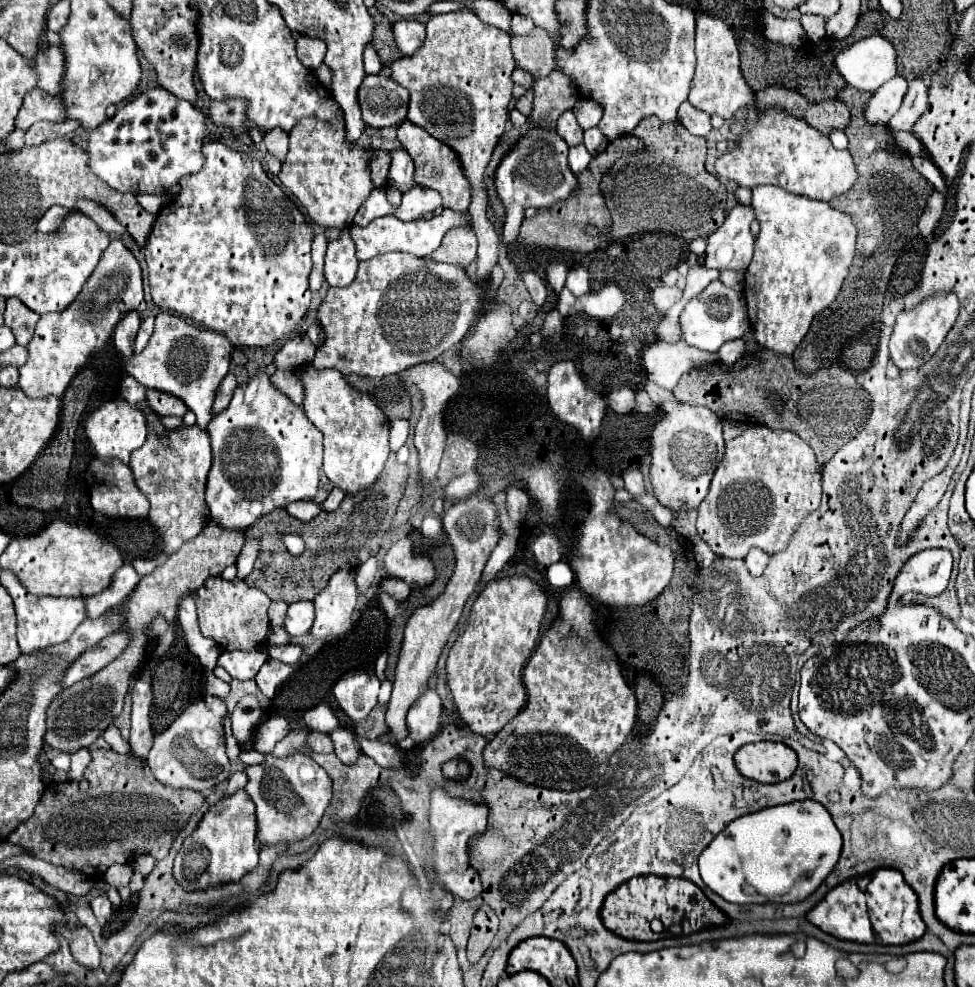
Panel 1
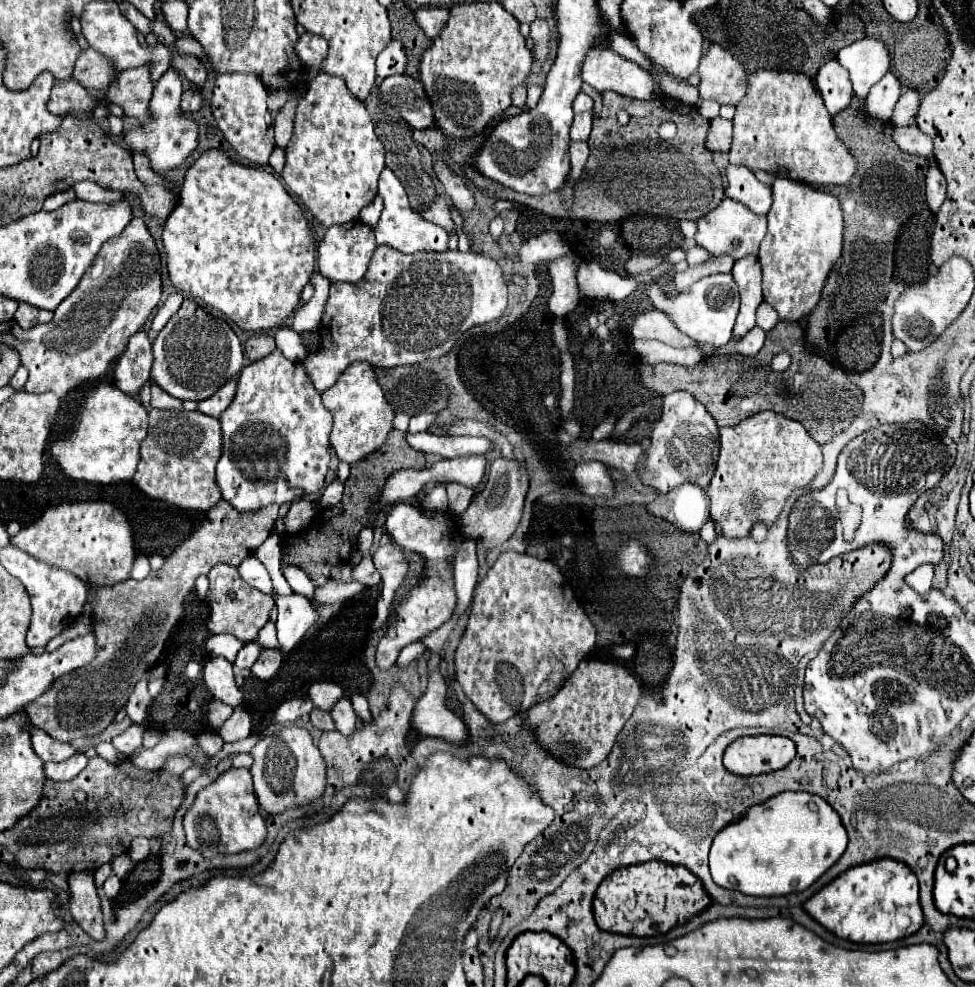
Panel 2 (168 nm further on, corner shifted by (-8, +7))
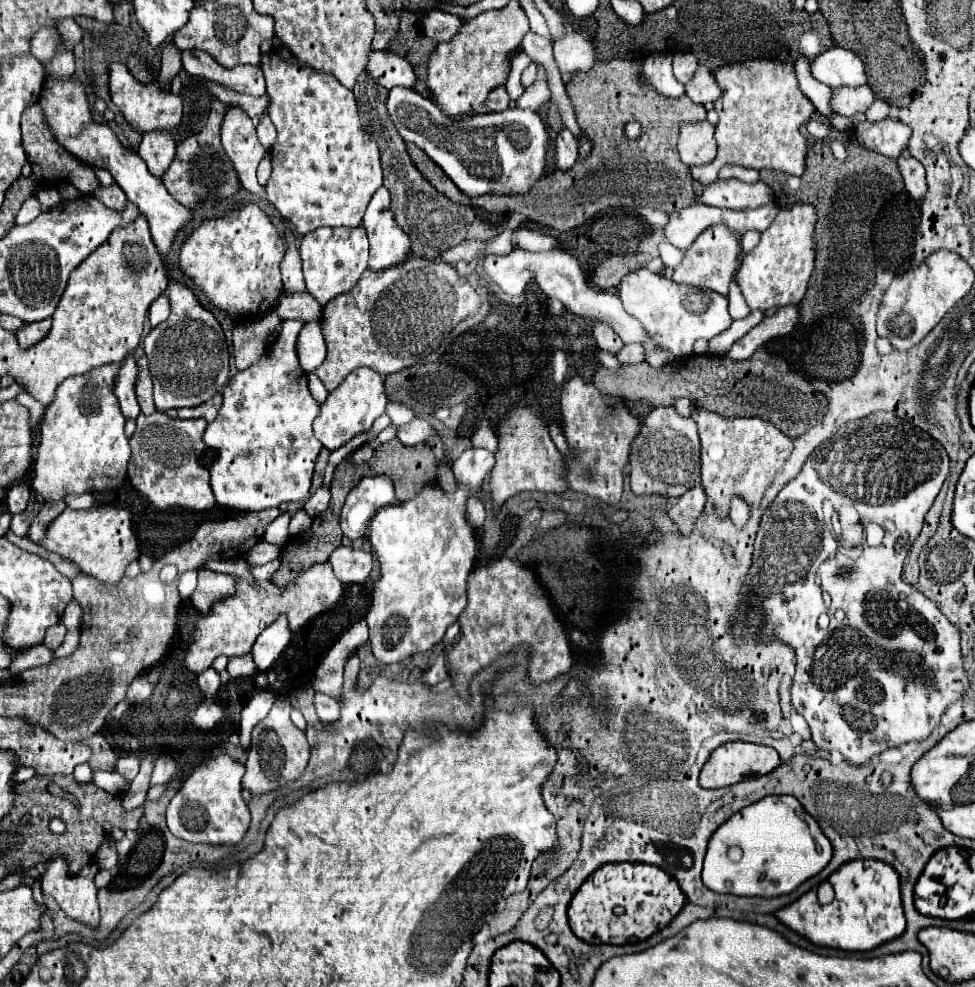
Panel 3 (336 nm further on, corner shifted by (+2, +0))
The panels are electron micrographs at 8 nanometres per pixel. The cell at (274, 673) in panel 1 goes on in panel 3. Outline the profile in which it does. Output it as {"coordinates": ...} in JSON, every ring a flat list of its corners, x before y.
{"coordinates":[[244,654,244,656,238,656,238,658,230,658,228,662,228,668,232,678,242,678,242,676,254,676,258,674,258,666,254,664,252,660,252,654]]}

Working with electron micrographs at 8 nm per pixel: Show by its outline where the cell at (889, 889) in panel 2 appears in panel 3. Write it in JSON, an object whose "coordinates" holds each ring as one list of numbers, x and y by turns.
{"coordinates":[[854,860,848,862,848,866,840,866,828,882,836,892,830,904,820,904,816,890,810,890,790,906,778,910,778,920,816,946,840,950,874,950,876,946,904,934,906,918,902,910,900,878,892,866,880,860]]}

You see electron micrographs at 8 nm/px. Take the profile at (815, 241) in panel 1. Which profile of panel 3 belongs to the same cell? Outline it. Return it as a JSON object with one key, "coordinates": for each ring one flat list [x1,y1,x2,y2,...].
{"coordinates":[[790,204,788,208,780,208,780,212,776,214,774,222,762,232,758,246,748,252,738,268,736,280,740,282,742,294,750,306,750,310,774,310,774,308,782,308,782,306,798,306,800,300,806,294,806,286,810,280,810,274,814,270,814,262,816,262,816,240,814,240,814,232,816,232,816,208,812,204]]}

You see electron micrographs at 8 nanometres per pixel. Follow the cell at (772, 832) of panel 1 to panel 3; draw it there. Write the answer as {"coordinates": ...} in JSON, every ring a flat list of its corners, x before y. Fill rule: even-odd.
{"coordinates":[[766,796,736,812,710,838,704,858,702,882,718,894,776,898,794,892,802,882,816,876,832,858,832,844,818,822,794,796],[738,846,742,858,732,862,728,848]]}

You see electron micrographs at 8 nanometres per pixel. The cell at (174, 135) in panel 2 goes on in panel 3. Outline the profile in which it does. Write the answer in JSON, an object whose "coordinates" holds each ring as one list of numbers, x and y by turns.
{"coordinates":[[168,44,164,50,162,50,162,66,156,74,156,82,160,84,160,88,170,88,170,82,172,78,178,74,180,70,180,54,178,54,178,48,174,44]]}

